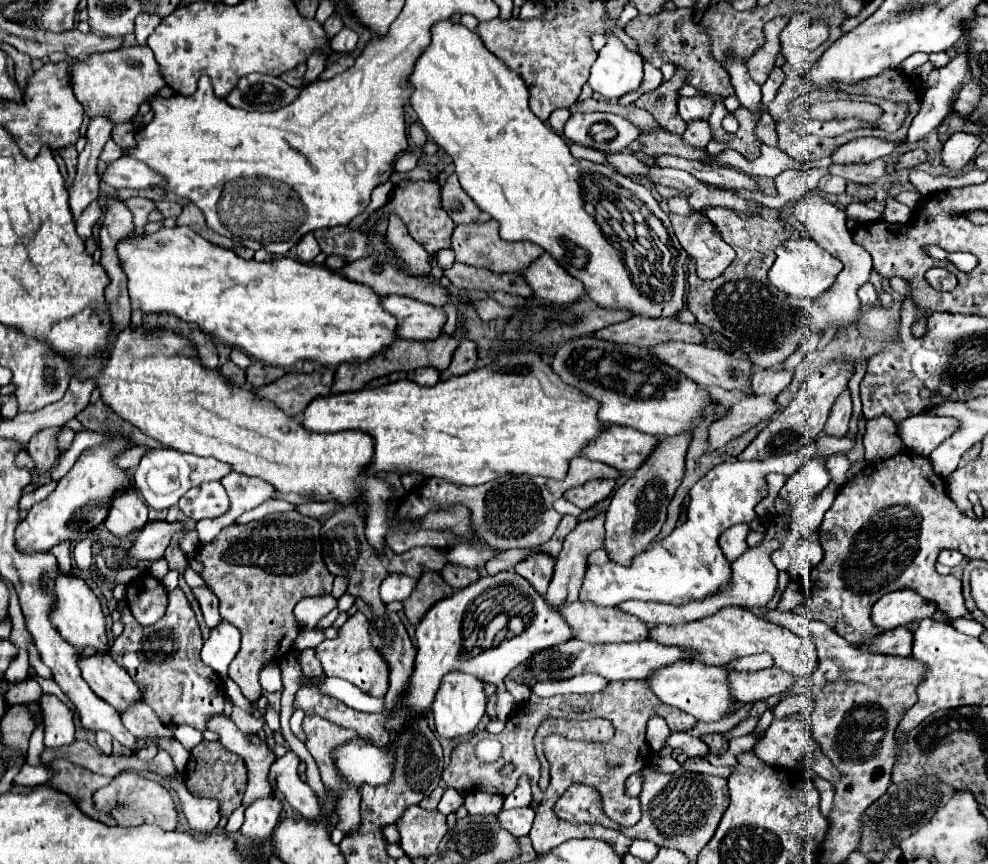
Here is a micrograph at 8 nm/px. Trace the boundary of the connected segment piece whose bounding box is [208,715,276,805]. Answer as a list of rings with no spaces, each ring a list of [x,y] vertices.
[[[214,715],[212,721],[208,721],[208,729],[216,731],[220,735],[220,743],[228,747],[230,751],[238,753],[246,767],[248,767],[248,787],[244,793],[244,803],[250,805],[254,799],[272,795],[272,785],[268,783],[268,767],[276,759],[266,741],[262,741],[258,735],[246,735],[242,733],[230,717]]]

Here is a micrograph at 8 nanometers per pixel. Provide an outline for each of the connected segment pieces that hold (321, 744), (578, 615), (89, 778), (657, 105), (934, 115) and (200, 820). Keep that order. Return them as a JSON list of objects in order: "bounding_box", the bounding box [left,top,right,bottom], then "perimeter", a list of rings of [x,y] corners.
[{"bounding_box":[302,715,356,789],"perimeter":[[[306,715],[302,721],[302,731],[306,735],[306,749],[310,751],[310,755],[314,757],[314,761],[320,769],[322,783],[328,787],[340,789],[342,783],[340,783],[338,773],[334,771],[330,751],[336,745],[342,745],[344,741],[350,741],[352,737],[356,737],[354,729],[344,729],[344,727],[334,725],[316,715]]]},{"bounding_box":[560,601,650,643],"perimeter":[[[574,601],[570,605],[564,605],[560,609],[560,615],[566,619],[566,623],[572,627],[578,639],[588,643],[632,643],[632,641],[646,641],[650,639],[650,629],[640,619],[622,613],[616,607],[598,607],[592,603]]]},{"bounding_box":[50,759,116,825],"perimeter":[[[64,759],[52,761],[52,767],[56,769],[56,775],[50,779],[52,787],[70,795],[76,801],[76,805],[84,813],[88,813],[92,819],[98,819],[106,825],[116,825],[116,819],[108,817],[108,813],[98,813],[98,809],[92,805],[92,793],[96,793],[96,789],[108,785],[110,777],[96,775],[96,773],[92,773],[84,767],[72,765],[70,761],[64,761]]]},{"bounding_box":[636,73,686,133],"perimeter":[[[674,73],[674,77],[666,83],[662,83],[658,89],[644,93],[636,105],[650,111],[660,127],[664,127],[670,133],[684,133],[686,123],[676,113],[676,101],[678,101],[678,89],[684,85],[684,73]]]},{"bounding_box":[906,51,968,143],"perimeter":[[[962,51],[958,57],[954,57],[946,67],[934,69],[924,87],[924,101],[920,113],[914,117],[914,123],[910,127],[906,143],[920,141],[928,131],[940,125],[940,121],[950,113],[954,89],[964,81],[968,73],[968,53]]]},{"bounding_box":[165,773,220,833],"perimeter":[[[177,773],[174,777],[167,777],[165,781],[178,793],[182,811],[190,827],[198,833],[210,833],[212,829],[216,829],[220,821],[220,803],[216,799],[204,799],[204,797],[200,799],[200,797],[190,795],[179,777]]]}]

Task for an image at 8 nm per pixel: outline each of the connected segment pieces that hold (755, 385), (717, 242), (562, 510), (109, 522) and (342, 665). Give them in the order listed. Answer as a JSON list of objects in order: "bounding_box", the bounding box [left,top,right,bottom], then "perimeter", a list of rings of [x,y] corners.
[{"bounding_box":[752,369,792,395],"perimeter":[[[758,369],[752,377],[752,391],[756,395],[778,395],[784,387],[788,387],[792,381],[792,373],[780,369],[780,371],[772,371],[772,369]]]},{"bounding_box":[670,213,734,281],"perimeter":[[[670,213],[670,221],[680,245],[694,259],[696,275],[704,281],[720,277],[732,263],[734,249],[718,237],[714,225],[708,223],[702,213],[692,213],[690,217]]]},{"bounding_box":[553,498,582,518],"perimeter":[[[560,498],[553,503],[553,507],[556,511],[558,511],[560,514],[570,514],[577,518],[579,518],[582,510],[572,504],[571,502],[567,501],[564,498]]]},{"bounding_box":[104,489,148,537],"perimeter":[[[128,489],[128,493],[116,493],[104,525],[112,535],[126,537],[132,531],[142,529],[146,521],[148,521],[146,505],[138,497],[136,489]]]},{"bounding_box":[316,611,388,697],"perimeter":[[[358,611],[354,617],[350,617],[344,627],[340,627],[340,635],[336,639],[326,639],[316,647],[316,657],[322,663],[322,669],[328,677],[340,677],[356,685],[368,695],[384,697],[388,691],[388,663],[380,657],[380,653],[372,647],[370,643],[370,633],[368,633],[368,619],[364,617],[362,611]]]}]

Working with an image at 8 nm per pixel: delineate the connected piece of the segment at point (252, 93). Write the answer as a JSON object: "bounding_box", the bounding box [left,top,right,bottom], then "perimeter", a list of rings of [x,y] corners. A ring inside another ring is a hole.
{"bounding_box":[226,75,302,111],"perimeter":[[[246,75],[238,81],[236,89],[226,97],[232,107],[246,111],[276,111],[292,103],[302,89],[294,89],[280,77]]]}

